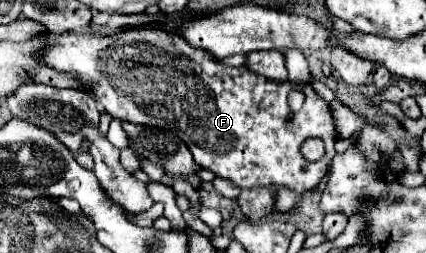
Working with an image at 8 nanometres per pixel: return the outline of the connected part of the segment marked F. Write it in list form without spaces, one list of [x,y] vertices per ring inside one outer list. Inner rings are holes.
[[[166,21],[132,27],[116,37],[96,37],[88,31],[70,31],[60,35],[60,39],[42,53],[42,59],[50,69],[74,73],[78,83],[90,83],[96,101],[102,103],[104,111],[108,111],[112,117],[140,125],[168,127],[172,133],[178,133],[200,167],[232,181],[240,189],[264,187],[274,197],[280,189],[290,189],[298,197],[314,191],[326,179],[326,169],[336,155],[334,143],[338,135],[332,113],[328,111],[328,103],[314,93],[312,85],[296,85],[290,81],[278,83],[252,73],[246,67],[226,67],[210,57],[210,53],[204,53],[204,49],[194,49],[184,37],[162,29],[164,23]],[[294,89],[306,95],[304,105],[298,113],[290,113],[288,109],[288,93]],[[308,137],[320,137],[326,141],[326,155],[320,161],[308,163],[300,153],[300,145]]]

